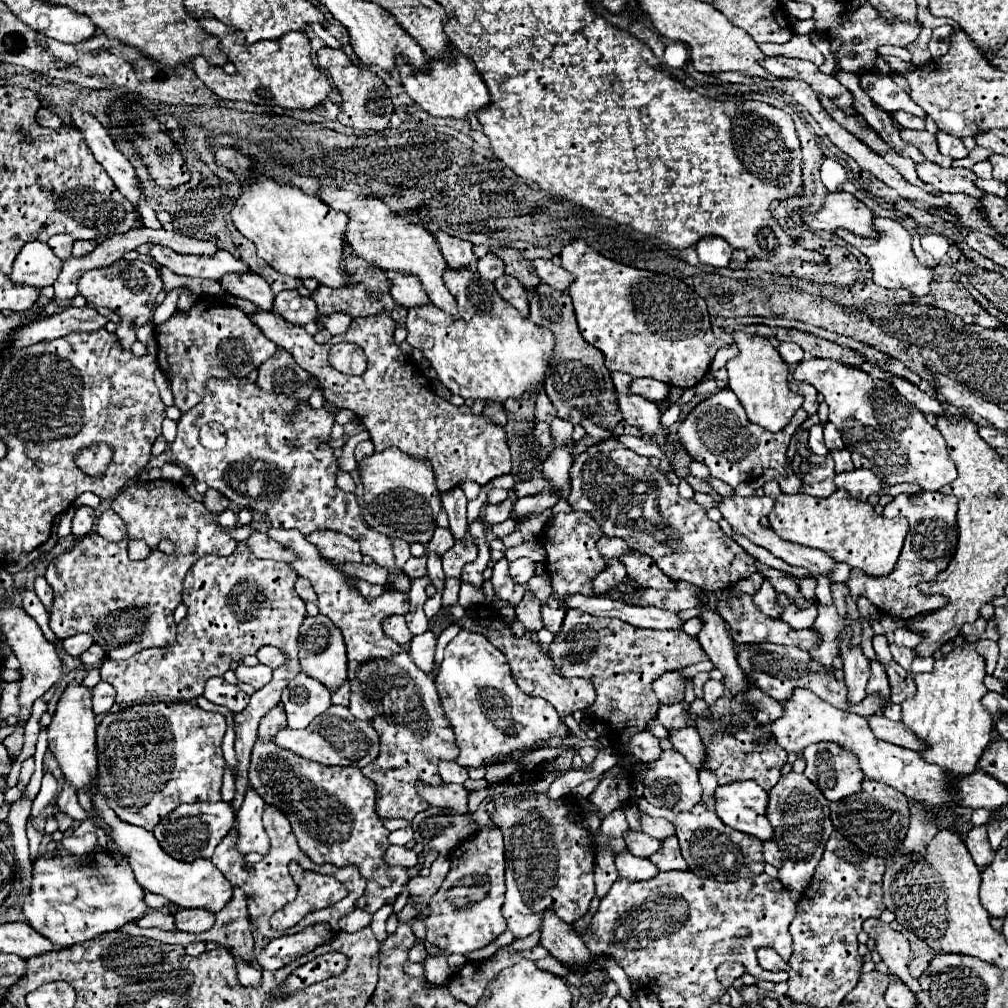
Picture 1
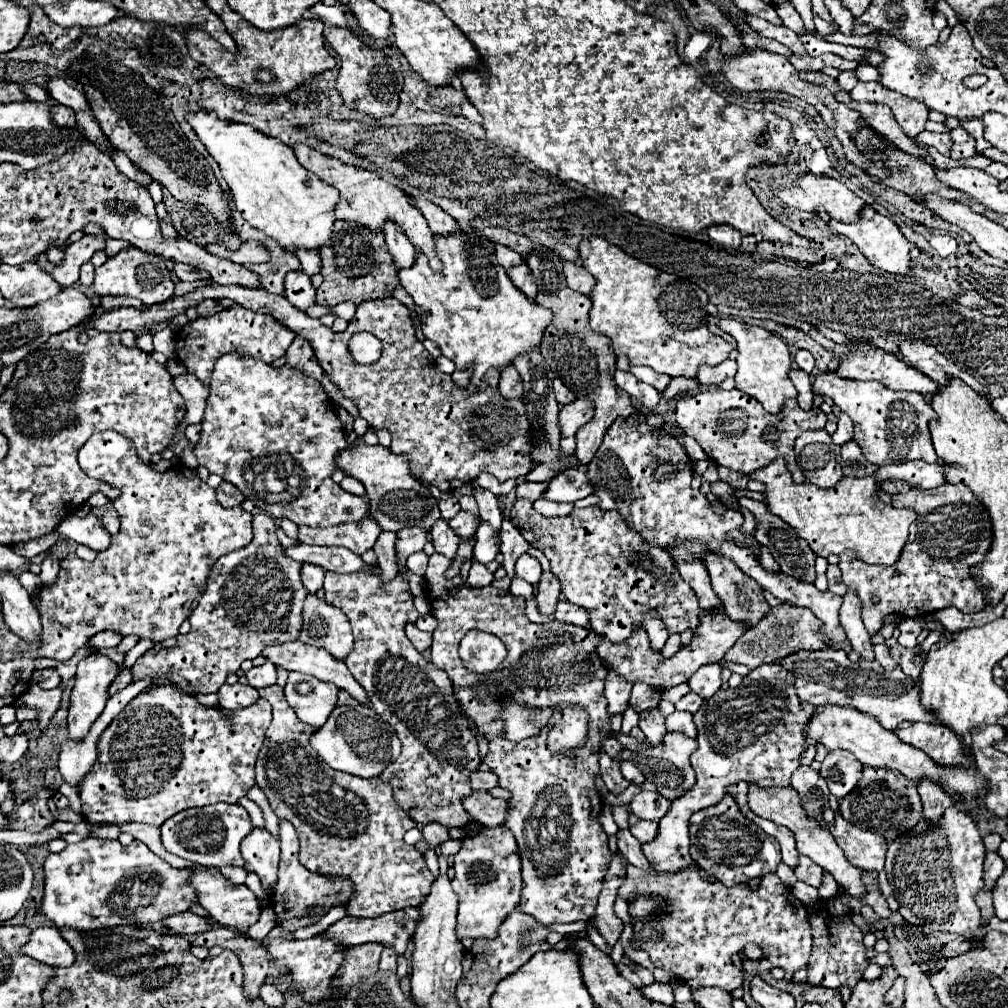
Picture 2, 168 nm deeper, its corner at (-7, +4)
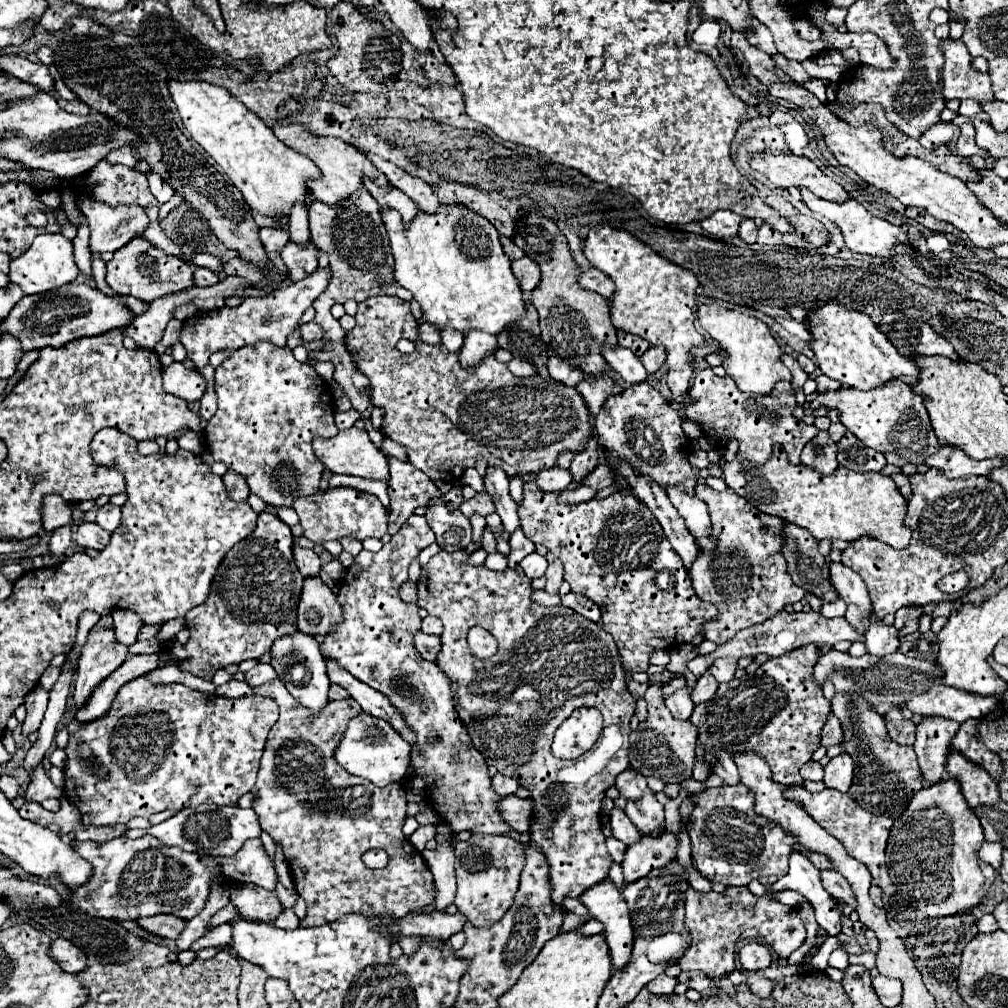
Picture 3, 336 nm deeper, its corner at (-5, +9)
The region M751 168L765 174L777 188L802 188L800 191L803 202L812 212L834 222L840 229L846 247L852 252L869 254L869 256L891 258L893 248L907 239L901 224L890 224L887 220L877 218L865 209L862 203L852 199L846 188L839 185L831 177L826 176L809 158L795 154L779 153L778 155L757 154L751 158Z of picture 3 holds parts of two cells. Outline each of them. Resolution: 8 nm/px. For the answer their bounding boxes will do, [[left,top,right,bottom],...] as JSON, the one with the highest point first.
[[751,154,852,203],[800,188,908,258]]

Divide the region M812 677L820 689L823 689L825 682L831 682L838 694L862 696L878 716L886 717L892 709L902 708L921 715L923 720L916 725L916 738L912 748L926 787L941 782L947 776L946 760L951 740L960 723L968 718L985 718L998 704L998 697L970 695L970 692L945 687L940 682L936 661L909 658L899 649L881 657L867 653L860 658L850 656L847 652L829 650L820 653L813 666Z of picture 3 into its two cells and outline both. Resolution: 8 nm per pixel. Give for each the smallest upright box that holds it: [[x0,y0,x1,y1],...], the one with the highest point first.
[[812,649,998,723],[912,716,960,786]]

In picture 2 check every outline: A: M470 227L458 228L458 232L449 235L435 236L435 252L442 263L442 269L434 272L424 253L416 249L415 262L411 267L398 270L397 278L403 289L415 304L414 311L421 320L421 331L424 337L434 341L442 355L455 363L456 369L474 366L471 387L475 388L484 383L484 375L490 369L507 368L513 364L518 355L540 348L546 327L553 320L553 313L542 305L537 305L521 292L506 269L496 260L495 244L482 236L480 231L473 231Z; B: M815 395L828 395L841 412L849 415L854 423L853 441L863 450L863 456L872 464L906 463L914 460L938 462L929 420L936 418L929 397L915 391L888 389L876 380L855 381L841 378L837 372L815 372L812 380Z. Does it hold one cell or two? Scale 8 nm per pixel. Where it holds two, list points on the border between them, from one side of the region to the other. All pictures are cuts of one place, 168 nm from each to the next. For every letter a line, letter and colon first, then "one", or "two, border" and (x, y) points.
A: one
B: one

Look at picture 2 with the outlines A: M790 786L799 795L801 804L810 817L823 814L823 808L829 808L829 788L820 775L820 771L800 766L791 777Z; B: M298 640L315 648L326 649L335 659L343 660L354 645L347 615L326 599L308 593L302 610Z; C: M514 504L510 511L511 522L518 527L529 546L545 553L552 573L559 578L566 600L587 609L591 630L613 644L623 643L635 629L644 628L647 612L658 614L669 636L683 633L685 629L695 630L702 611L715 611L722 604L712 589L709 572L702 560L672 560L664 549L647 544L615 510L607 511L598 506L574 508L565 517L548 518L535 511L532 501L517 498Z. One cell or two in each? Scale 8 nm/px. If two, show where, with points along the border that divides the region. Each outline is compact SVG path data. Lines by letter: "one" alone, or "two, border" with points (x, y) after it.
A: one
B: one
C: two, border (674, 560), (678, 575), (694, 592), (699, 607), (702, 610)

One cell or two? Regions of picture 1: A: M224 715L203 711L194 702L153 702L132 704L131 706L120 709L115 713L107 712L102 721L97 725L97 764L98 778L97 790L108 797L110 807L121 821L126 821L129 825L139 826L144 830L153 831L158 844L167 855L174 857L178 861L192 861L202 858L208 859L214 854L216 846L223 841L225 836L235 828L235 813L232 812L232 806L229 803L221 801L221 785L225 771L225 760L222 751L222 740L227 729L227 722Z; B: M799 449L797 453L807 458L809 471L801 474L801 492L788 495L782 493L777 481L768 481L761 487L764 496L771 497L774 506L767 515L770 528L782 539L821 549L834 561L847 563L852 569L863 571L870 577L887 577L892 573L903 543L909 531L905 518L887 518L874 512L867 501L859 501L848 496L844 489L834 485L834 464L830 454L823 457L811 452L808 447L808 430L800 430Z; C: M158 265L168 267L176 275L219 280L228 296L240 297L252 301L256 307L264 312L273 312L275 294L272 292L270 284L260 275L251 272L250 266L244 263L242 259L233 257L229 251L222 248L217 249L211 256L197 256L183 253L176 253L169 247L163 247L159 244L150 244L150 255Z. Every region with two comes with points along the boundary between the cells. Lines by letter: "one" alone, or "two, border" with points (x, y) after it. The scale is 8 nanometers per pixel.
A: two, border (220, 801), (202, 800), (179, 804), (153, 830)
B: two, border (837, 490), (824, 497), (800, 492)
C: two, border (250, 272), (229, 272), (218, 279)

